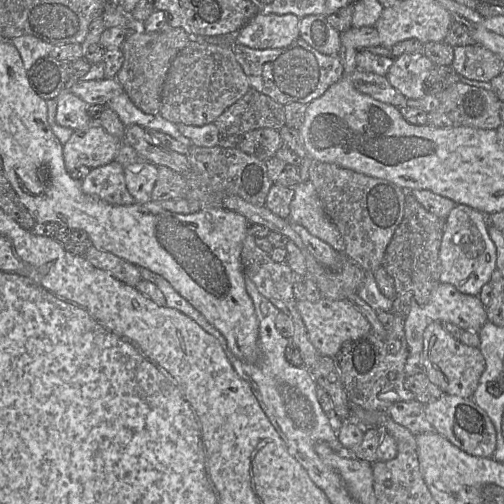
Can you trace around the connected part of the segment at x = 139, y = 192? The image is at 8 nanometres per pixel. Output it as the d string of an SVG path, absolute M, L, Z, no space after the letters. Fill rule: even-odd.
M146 162L136 168L124 168L124 177L128 192L135 202L145 203L151 195L158 178L158 166Z

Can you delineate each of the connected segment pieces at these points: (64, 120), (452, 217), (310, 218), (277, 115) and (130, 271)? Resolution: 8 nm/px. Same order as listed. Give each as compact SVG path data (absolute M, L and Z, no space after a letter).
M68 88L63 89L56 100L55 118L60 126L81 130L93 123L87 115L88 104L74 95Z
M456 204L446 218L439 249L439 282L453 285L459 292L479 296L496 267L496 247L488 234L487 217L464 204Z
M311 181L300 182L294 187L288 220L290 223L302 225L337 252L344 253L344 240L336 225L327 216Z
M250 88L214 122L221 134L242 136L260 129L280 130L285 125L284 106L269 96Z
M90 245L84 257L95 268L106 271L126 285L135 287L142 280L139 267L110 252L100 251Z

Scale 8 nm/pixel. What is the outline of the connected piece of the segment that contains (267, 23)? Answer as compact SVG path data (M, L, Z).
M258 13L235 34L235 43L256 50L287 47L300 38L300 19L294 14Z

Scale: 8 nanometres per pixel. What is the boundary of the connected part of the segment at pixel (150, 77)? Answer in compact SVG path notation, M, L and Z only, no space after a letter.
M134 24L134 29L120 47L124 61L116 79L137 108L146 114L157 115L160 114L162 88L169 67L193 37L181 28L167 26L154 33L142 31L139 24Z

